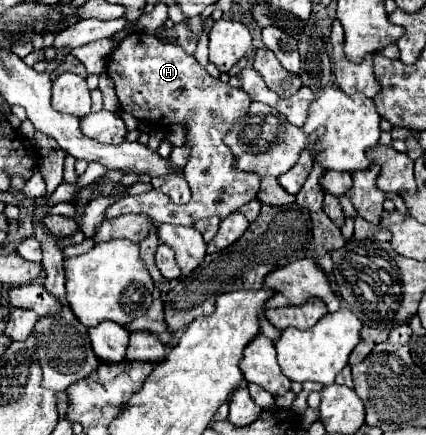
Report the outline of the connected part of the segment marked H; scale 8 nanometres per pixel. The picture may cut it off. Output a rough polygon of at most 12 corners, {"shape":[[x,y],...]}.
{"shape":[[132,32],[108,60],[124,112],[184,124],[192,200],[152,189],[106,218],[226,218],[256,198],[222,144],[250,96],[178,44]]}

